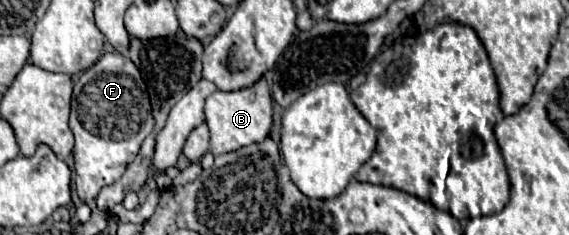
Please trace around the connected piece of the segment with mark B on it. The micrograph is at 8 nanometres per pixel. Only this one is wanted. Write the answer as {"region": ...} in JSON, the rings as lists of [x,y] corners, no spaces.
{"region":[[[261,79],[255,87],[249,87],[247,91],[233,91],[233,93],[215,91],[213,95],[207,97],[205,103],[205,121],[211,131],[211,153],[223,155],[247,147],[251,143],[265,141],[273,125],[271,115],[273,115],[273,97],[265,79]]]}

